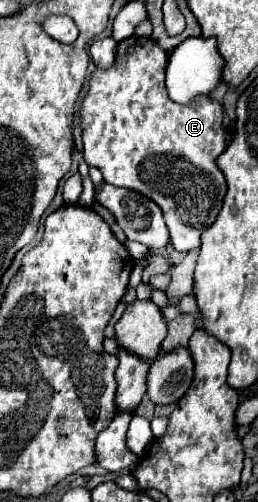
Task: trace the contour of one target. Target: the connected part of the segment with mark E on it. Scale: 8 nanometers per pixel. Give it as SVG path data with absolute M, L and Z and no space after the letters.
M130 36L118 44L114 66L92 74L88 94L80 110L82 140L86 144L84 160L88 166L96 166L112 186L136 190L154 200L164 212L172 246L178 252L190 252L200 248L200 234L214 224L222 208L226 180L216 166L216 158L224 152L226 138L222 128L222 106L216 100L202 98L202 102L182 106L168 98L164 86L166 60L166 50L154 46L152 38Z

